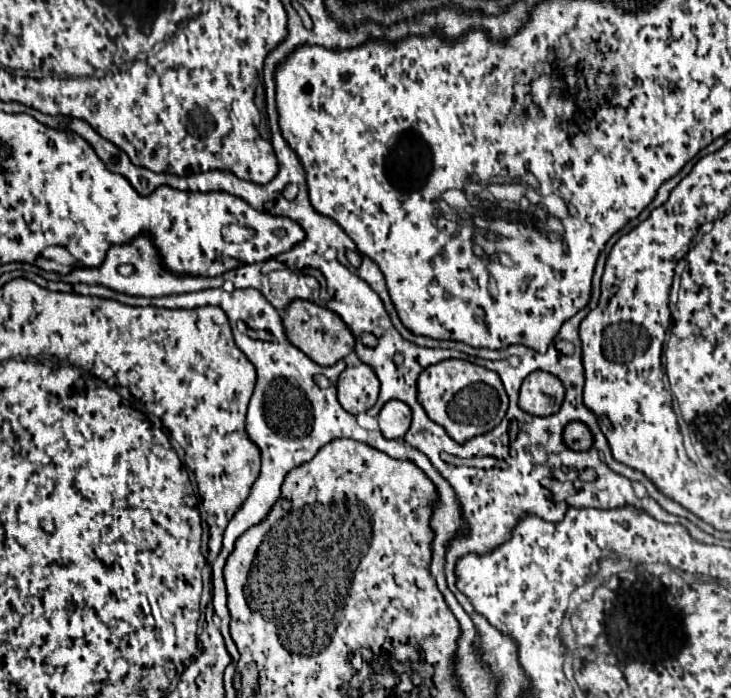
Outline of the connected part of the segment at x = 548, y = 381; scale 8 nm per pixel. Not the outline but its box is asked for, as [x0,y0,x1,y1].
[519,371,565,415]

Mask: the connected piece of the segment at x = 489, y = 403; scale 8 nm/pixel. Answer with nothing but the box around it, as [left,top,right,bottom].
[417,359,507,443]

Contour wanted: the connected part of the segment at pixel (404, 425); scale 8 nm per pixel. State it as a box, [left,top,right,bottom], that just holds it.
[379,401,411,439]

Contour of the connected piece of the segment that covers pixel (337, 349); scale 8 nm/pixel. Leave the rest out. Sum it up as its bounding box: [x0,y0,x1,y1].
[281,299,355,367]

